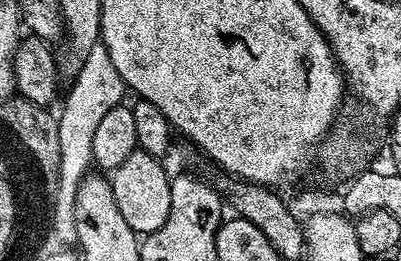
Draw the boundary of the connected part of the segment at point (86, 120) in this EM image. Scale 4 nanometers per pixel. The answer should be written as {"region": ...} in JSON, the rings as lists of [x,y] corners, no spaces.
{"region":[[[96,46],[89,50],[89,54],[78,75],[73,78],[71,90],[67,94],[67,101],[63,104],[63,113],[58,113],[59,133],[61,134],[61,162],[59,168],[63,172],[62,180],[66,185],[78,185],[83,177],[88,175],[92,167],[92,150],[94,135],[101,118],[122,105],[125,98],[125,85],[121,74],[117,72],[113,58],[106,48]]]}

